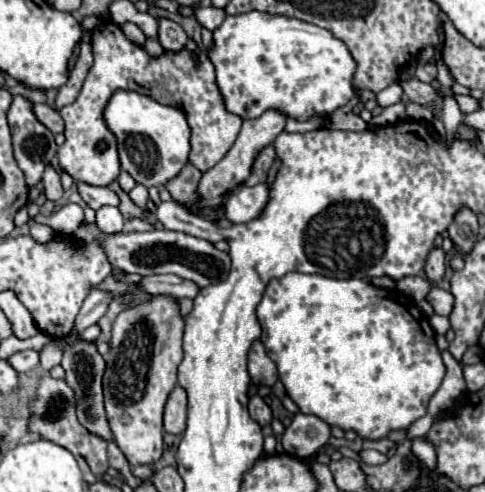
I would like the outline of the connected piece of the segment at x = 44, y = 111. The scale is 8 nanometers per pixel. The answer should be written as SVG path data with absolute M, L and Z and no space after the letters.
M33 104L33 114L37 116L37 120L47 126L53 134L63 132L63 120L59 116L59 112L47 104Z

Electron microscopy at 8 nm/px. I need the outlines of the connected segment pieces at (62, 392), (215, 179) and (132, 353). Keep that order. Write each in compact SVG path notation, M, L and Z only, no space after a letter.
M45 376L37 388L37 398L33 402L33 416L29 420L29 428L37 434L41 434L43 438L71 450L73 454L81 454L91 472L95 476L103 476L105 470L109 468L107 462L107 442L103 438L97 438L93 434L89 434L75 418L75 402L73 402L73 390L69 390L69 386L65 384L65 380L53 380L51 376Z
M267 110L259 118L243 120L243 128L235 144L231 146L231 150L225 154L221 162L217 162L217 166L207 170L201 178L201 196L205 198L205 202L213 202L213 198L221 198L221 194L225 194L225 190L233 190L237 182L245 182L245 178L249 176L249 166L253 164L253 158L259 154L263 146L273 144L273 140L285 130L285 124L287 124L287 116L281 110Z
M153 296L147 304L123 310L113 324L111 352L105 356L105 410L115 442L131 466L155 464L163 454L163 408L169 392L177 384L177 366L181 362L183 318L171 296Z

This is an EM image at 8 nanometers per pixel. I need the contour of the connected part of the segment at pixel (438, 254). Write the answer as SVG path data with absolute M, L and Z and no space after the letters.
M431 250L427 264L425 264L425 274L431 282L439 282L445 276L445 252L439 250Z

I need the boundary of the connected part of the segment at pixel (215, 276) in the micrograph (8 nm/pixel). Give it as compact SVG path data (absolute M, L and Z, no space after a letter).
M149 230L149 232L119 232L119 234L101 234L99 244L113 268L121 268L125 272L135 272L141 276L153 274L175 274L179 278L191 280L201 288L223 282L229 274L229 254L217 250L211 242L195 238L185 232L175 230Z

